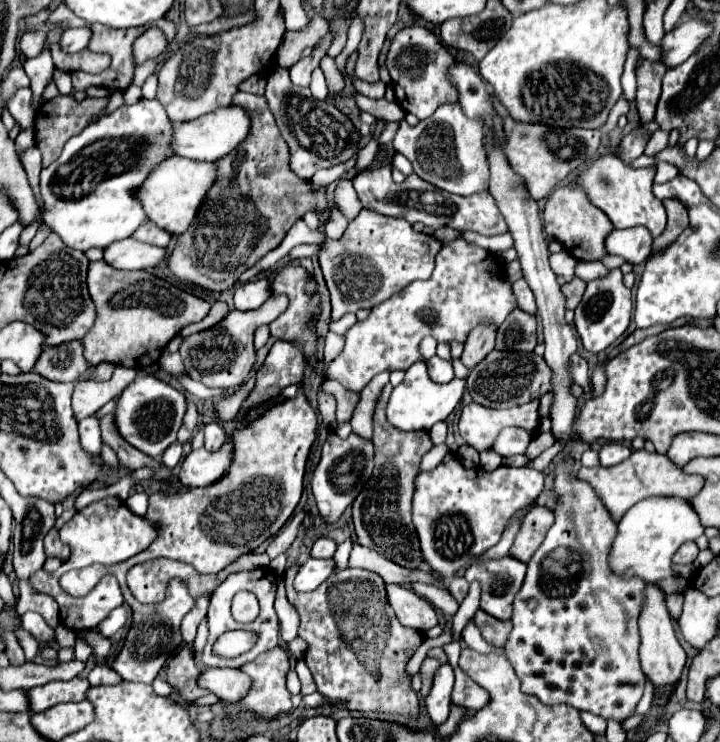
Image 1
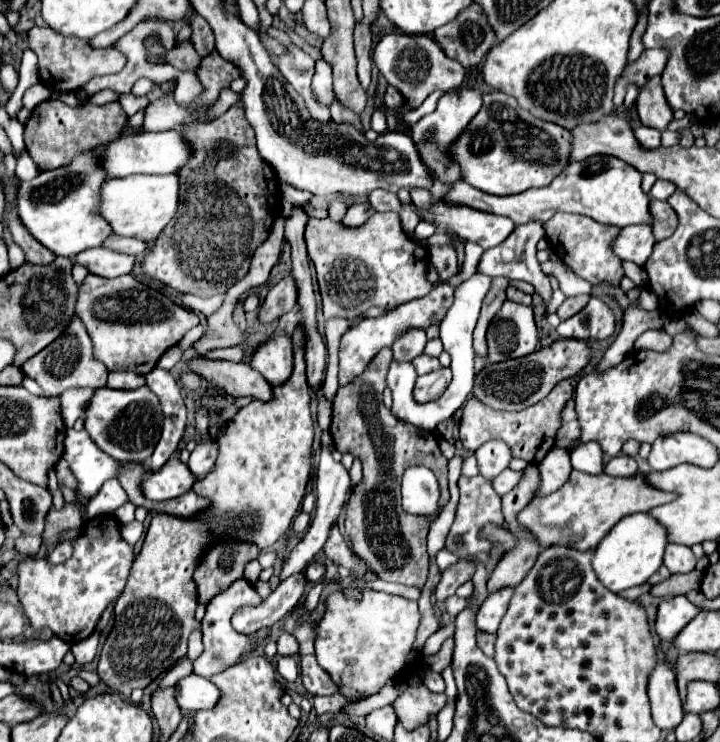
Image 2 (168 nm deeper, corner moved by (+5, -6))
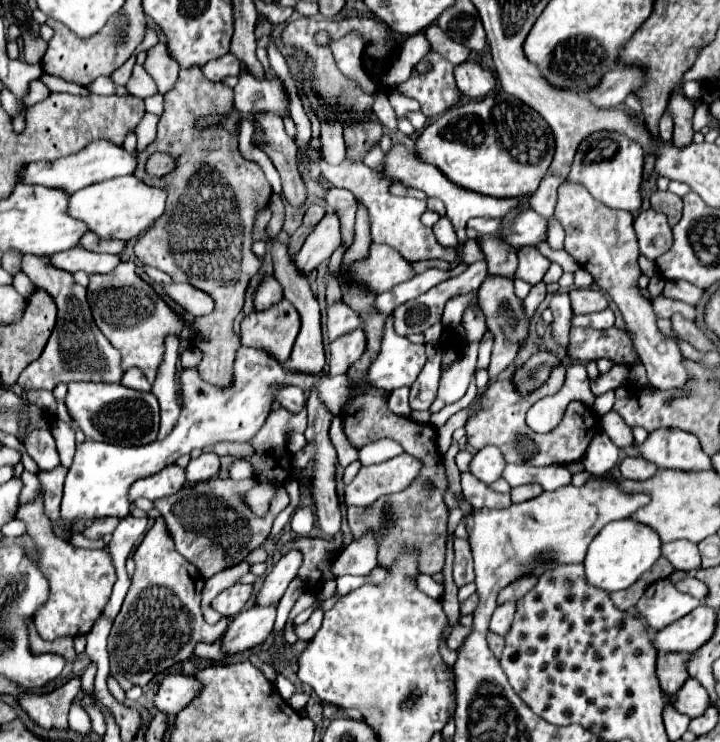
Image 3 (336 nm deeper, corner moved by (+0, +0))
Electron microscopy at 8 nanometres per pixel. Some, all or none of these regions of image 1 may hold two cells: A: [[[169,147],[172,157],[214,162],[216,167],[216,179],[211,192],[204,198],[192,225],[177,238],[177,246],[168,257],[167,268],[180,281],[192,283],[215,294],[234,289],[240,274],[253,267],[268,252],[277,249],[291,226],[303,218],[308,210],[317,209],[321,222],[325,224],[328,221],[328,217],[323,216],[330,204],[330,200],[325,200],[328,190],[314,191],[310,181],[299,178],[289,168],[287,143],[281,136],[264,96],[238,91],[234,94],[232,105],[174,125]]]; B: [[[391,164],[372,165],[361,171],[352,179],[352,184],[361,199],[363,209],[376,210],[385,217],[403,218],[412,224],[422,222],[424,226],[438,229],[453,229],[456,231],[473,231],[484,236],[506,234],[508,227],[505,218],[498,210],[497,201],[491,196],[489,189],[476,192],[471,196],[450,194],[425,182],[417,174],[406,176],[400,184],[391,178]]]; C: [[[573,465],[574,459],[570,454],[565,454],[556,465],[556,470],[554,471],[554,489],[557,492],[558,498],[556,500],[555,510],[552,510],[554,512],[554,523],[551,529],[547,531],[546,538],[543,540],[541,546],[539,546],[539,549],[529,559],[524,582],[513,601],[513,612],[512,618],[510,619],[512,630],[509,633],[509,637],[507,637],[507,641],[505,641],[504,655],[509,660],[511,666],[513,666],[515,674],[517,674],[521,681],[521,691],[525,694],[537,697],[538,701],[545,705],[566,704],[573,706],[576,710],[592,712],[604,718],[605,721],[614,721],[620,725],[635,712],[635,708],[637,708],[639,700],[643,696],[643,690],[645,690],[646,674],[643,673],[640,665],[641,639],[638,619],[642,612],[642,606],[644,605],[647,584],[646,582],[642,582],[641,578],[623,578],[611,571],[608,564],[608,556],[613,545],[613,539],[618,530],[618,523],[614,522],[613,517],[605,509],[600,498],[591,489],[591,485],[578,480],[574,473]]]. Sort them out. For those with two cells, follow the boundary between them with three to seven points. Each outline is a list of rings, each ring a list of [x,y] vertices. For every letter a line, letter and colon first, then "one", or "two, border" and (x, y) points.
A: two, border (231, 105), (240, 106), (246, 111), (249, 119), (248, 133), (235, 148), (214, 162)
B: one
C: one

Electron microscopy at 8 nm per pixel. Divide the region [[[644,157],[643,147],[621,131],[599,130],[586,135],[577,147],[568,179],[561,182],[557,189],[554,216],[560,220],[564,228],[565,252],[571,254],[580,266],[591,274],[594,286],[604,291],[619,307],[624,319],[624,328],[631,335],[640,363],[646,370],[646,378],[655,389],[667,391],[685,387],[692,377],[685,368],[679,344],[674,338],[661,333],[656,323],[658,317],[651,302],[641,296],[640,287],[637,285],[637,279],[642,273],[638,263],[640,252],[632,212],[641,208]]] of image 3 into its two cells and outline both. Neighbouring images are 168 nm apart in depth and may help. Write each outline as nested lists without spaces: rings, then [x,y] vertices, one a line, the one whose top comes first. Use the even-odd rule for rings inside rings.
[[[599,130],[582,139],[568,179],[584,184],[589,194],[602,202],[602,205],[610,209],[634,212],[641,208],[644,157],[643,147],[629,139],[628,135],[621,131]]]
[[[565,179],[557,189],[557,200],[554,210],[554,216],[560,220],[564,228],[563,249],[573,256],[575,260],[591,274],[594,278],[594,286],[606,293],[607,297],[613,300],[624,319],[624,328],[631,335],[631,339],[639,355],[640,363],[646,370],[646,378],[652,383],[655,389],[671,390],[681,389],[688,385],[692,378],[684,365],[684,357],[679,344],[674,338],[664,336],[657,327],[655,311],[653,311],[651,302],[646,300],[640,294],[638,278],[641,269],[639,269],[638,258],[640,256],[637,236],[634,230],[634,219],[632,212],[620,209],[610,209],[602,205],[602,202],[595,200],[585,189],[584,184]]]

